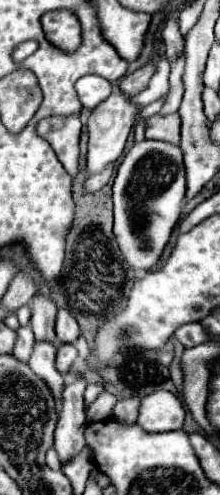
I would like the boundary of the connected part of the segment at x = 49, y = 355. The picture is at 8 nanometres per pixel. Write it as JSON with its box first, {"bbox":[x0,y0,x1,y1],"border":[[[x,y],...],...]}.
{"bbox":[29,343,65,409],"border":[[[35,343],[35,351],[29,359],[29,367],[33,369],[33,373],[45,381],[45,385],[49,387],[53,399],[55,399],[55,409],[61,409],[61,393],[63,393],[63,385],[65,385],[65,377],[55,369],[55,353],[57,349],[53,345],[47,343]]]}

